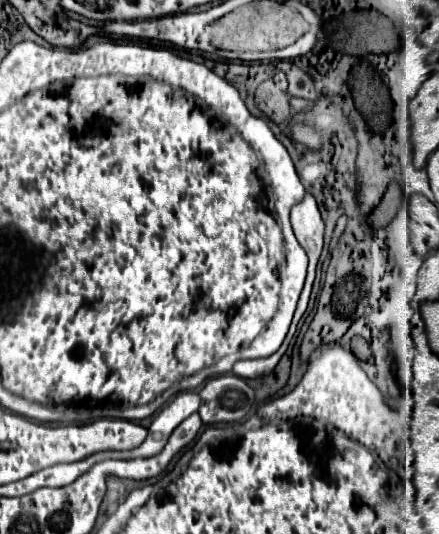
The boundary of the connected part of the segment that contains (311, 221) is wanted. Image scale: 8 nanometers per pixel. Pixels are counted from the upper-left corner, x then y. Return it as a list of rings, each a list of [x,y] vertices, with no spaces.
[[[306,193],[304,199],[300,203],[296,203],[296,207],[292,207],[292,227],[294,227],[296,239],[306,249],[308,259],[310,259],[306,285],[304,285],[304,291],[302,291],[298,307],[296,307],[296,317],[300,317],[300,315],[304,315],[308,301],[310,301],[310,291],[312,291],[312,283],[316,277],[316,263],[322,253],[322,237],[324,237],[324,221],[320,217],[316,199],[310,193]]]

